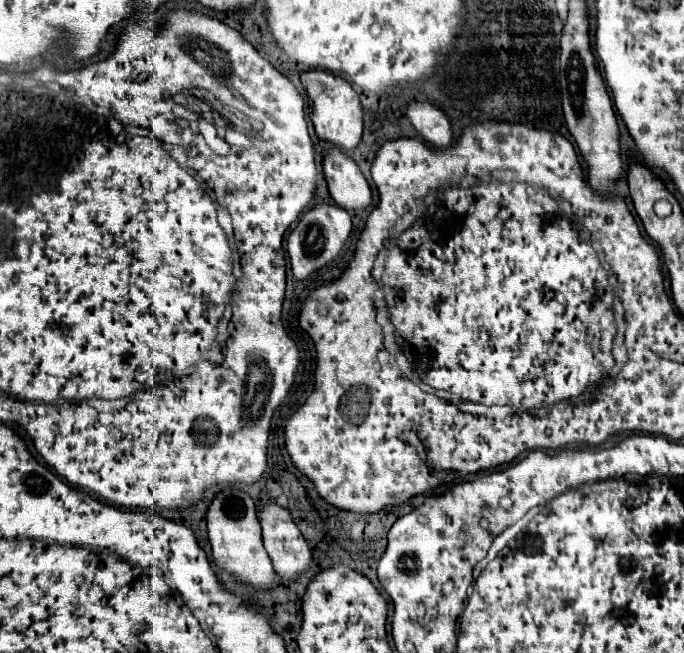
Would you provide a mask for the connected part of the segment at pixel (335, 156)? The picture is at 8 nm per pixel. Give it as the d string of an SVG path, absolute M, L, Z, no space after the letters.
M331 148L323 158L323 174L335 204L357 210L371 204L371 188L355 160L341 148Z

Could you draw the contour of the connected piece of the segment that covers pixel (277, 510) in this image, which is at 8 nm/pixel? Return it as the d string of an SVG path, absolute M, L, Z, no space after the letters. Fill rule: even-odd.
M277 502L261 506L257 512L263 532L263 544L273 560L273 568L283 578L295 578L311 564L311 550L295 526L287 508Z

